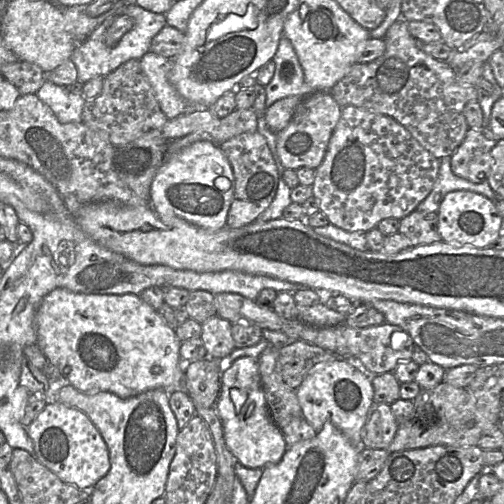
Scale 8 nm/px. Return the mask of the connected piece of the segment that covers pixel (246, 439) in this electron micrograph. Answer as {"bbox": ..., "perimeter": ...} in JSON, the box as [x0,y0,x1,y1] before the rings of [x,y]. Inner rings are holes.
{"bbox":[214,357,288,469],"perimeter":[[[241,357],[225,369],[214,409],[222,424],[226,446],[238,463],[248,468],[264,469],[281,461],[288,445],[270,416],[257,358]]]}

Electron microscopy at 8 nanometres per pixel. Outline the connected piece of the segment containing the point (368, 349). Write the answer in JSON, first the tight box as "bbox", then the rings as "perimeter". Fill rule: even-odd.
{"bbox":[302,322,415,374],"perimeter":[[[386,322],[365,328],[344,325],[327,327],[306,325],[302,331],[302,341],[319,346],[341,357],[355,357],[361,361],[367,370],[376,374],[393,372],[400,362],[410,360],[415,346],[408,333],[399,326]]]}

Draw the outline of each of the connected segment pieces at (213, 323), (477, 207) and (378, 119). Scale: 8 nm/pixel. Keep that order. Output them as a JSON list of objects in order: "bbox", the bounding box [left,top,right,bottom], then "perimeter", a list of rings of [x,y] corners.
[{"bbox":[201,315,235,360],"perimeter":[[[218,315],[210,317],[202,324],[201,339],[207,351],[207,357],[211,359],[222,360],[235,348],[232,323]]]},{"bbox":[438,190,503,249],"perimeter":[[[467,190],[451,191],[443,198],[438,211],[438,232],[442,242],[456,246],[472,246],[476,249],[492,247],[503,231],[503,219],[494,202],[489,198]]]},{"bbox":[313,106,440,232],"perimeter":[[[345,106],[321,165],[315,169],[313,198],[329,223],[349,232],[368,232],[386,218],[402,219],[429,195],[440,159],[423,148],[394,118]]]}]

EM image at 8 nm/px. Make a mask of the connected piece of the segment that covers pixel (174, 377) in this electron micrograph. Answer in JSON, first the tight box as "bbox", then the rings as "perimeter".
{"bbox":[35,288,183,398],"perimeter":[[[55,288],[41,301],[35,316],[36,344],[48,362],[79,391],[103,391],[129,398],[149,390],[177,391],[183,382],[181,341],[158,311],[136,294],[84,294]]]}

